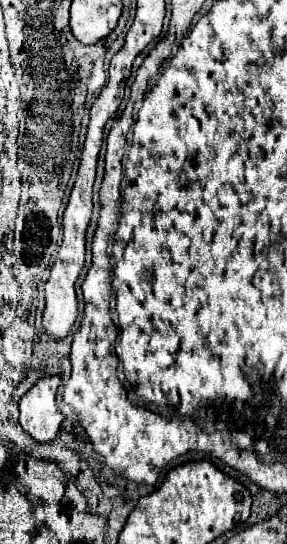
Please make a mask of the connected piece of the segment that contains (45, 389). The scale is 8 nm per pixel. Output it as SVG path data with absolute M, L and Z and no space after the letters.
M57 375L43 377L19 401L19 425L39 443L53 441L65 419L55 405L59 383Z

